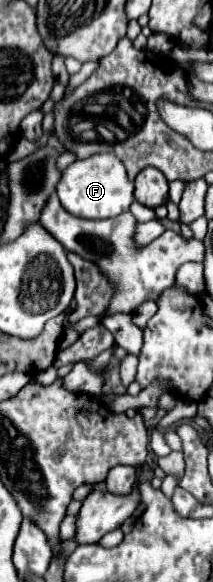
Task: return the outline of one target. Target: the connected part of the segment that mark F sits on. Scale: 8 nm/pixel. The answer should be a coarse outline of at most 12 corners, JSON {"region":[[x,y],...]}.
{"region":[[114,154],[70,164],[56,188],[88,220],[130,208],[134,186]]}

